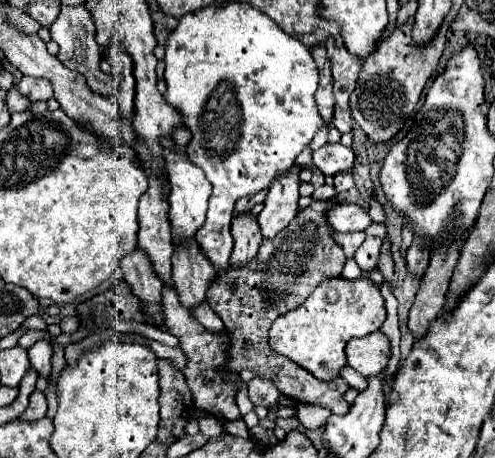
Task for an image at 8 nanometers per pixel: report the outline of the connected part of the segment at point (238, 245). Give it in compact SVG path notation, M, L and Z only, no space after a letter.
M247 214L247 218L233 218L231 234L233 234L233 240L235 240L233 254L231 254L231 260L229 260L229 268L225 268L221 272L249 264L255 258L259 244L261 244L259 224L257 224L257 218L253 214Z

